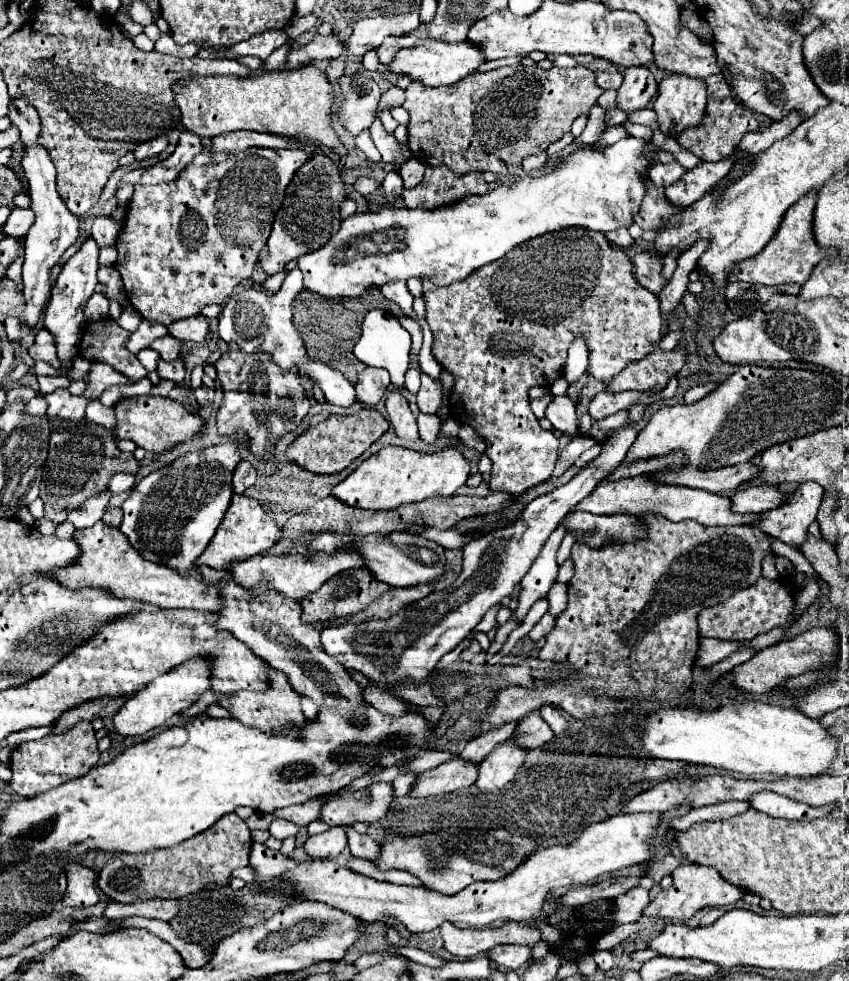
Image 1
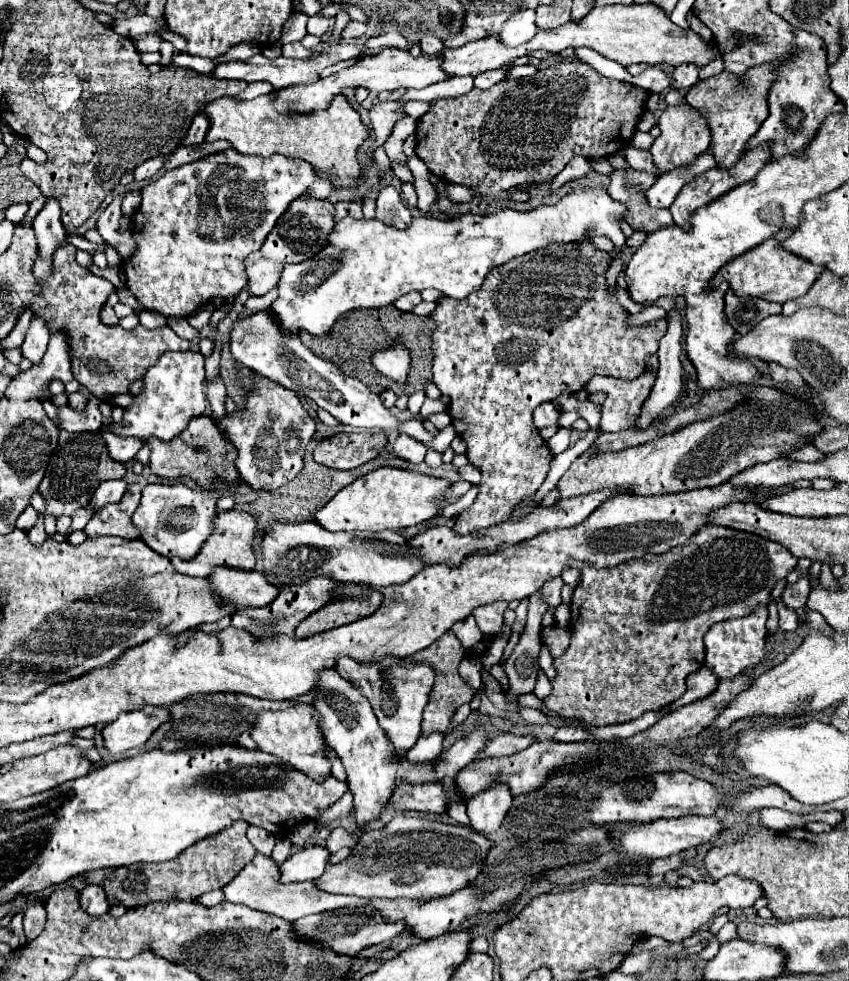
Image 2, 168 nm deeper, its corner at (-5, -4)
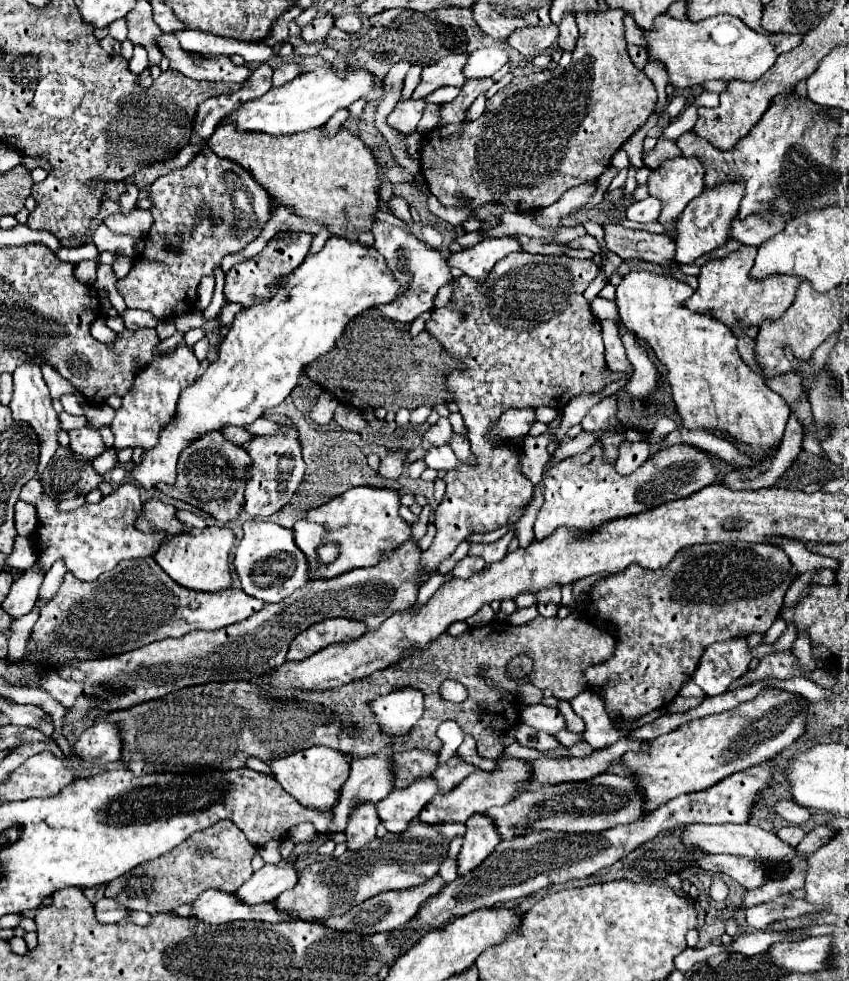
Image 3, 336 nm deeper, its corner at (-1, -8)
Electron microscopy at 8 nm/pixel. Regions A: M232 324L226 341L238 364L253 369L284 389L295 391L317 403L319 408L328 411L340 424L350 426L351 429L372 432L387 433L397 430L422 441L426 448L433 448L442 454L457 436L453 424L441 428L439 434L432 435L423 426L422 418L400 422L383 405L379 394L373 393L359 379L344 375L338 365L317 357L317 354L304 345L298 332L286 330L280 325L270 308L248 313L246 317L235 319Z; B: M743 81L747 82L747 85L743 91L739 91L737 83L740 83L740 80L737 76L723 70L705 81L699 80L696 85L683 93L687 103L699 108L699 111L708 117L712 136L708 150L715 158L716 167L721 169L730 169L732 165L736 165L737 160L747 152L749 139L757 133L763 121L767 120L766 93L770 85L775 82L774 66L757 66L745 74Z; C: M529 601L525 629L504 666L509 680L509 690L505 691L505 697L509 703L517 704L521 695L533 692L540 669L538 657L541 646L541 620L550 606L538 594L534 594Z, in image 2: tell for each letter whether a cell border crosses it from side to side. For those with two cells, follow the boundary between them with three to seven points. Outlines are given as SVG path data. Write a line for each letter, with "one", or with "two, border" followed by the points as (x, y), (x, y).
A: one
B: one
C: one

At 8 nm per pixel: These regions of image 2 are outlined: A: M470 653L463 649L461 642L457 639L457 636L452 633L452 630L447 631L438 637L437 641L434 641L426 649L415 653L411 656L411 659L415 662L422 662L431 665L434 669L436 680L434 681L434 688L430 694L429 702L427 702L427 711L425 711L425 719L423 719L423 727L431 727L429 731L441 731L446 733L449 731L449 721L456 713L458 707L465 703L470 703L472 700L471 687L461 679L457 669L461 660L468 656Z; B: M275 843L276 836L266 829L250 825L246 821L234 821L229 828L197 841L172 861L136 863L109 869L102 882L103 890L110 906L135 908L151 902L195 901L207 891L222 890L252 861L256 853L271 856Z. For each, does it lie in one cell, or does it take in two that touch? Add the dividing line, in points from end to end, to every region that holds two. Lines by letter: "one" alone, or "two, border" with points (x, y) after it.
A: one
B: two, border (250, 825), (245, 831), (246, 838), (257, 852)

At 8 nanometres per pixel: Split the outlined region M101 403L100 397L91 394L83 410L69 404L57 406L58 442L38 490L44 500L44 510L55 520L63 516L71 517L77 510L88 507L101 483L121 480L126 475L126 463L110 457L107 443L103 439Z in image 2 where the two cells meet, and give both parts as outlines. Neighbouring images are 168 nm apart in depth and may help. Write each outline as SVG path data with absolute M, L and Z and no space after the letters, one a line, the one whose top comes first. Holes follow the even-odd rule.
M91 394L83 410L69 404L57 406L58 429L74 434L103 430L101 403L100 397Z
M59 430L56 449L51 454L47 472L39 484L38 493L43 497L44 510L55 520L63 516L73 516L77 510L89 506L101 483L123 479L127 471L125 464L110 457L102 430L75 434Z

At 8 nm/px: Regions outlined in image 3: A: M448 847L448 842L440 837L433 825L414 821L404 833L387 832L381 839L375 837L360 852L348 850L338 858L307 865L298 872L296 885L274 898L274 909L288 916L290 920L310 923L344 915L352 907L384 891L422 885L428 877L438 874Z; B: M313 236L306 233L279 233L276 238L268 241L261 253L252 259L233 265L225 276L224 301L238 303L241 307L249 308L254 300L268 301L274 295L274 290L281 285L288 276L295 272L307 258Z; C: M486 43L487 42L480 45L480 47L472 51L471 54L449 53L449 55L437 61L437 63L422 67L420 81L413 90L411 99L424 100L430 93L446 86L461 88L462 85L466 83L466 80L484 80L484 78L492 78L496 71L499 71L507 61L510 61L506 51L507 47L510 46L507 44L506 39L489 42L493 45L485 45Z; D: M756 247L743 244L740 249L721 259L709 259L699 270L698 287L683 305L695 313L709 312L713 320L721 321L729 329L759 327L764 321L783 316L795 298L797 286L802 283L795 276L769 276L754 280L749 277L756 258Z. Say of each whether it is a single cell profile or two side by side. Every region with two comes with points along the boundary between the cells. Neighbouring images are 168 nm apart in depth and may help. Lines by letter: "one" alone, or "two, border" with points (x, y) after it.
A: one
B: one
C: two, border (468, 54), (461, 70), (466, 79)
D: one

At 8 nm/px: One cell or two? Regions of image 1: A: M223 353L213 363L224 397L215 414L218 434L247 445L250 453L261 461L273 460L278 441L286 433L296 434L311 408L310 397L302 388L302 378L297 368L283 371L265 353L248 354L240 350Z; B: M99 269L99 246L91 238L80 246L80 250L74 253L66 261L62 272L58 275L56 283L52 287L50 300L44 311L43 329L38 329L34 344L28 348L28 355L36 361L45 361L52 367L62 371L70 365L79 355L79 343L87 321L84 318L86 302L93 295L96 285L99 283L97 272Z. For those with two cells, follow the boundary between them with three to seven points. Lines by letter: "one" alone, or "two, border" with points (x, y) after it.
A: one
B: two, border (44, 327), (54, 339), (55, 357), (59, 367)

